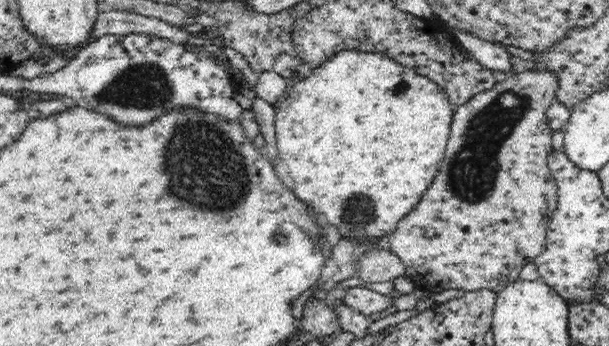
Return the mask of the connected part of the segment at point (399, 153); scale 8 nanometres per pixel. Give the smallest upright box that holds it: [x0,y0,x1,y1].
[271,51,453,245]

